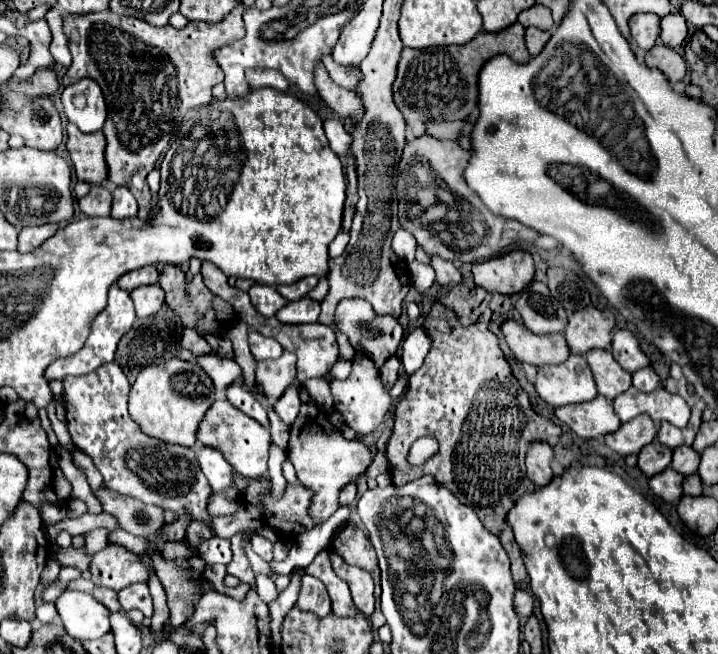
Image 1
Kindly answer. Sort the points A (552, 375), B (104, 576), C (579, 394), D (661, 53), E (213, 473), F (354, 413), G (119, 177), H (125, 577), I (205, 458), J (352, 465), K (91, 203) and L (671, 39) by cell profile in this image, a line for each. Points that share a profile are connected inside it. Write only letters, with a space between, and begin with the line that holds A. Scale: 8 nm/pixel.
A C
B H
D
E I
F
G
J
K
L

